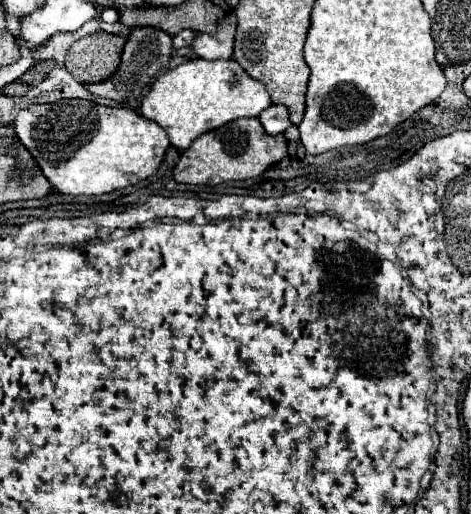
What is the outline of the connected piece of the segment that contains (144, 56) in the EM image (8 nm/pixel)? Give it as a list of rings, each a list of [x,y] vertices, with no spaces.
[[[134,27],[128,33],[124,51],[122,51],[122,63],[118,67],[118,71],[96,85],[86,85],[86,89],[98,97],[106,97],[106,99],[116,99],[126,101],[126,99],[138,99],[142,95],[142,89],[156,77],[160,75],[168,63],[172,59],[172,35],[168,35],[166,31],[158,31],[156,27]]]

